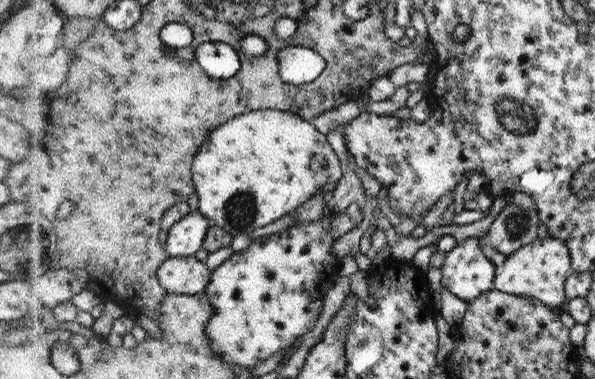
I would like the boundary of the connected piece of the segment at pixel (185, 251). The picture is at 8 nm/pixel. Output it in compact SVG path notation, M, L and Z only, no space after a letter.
M200 211L191 212L171 229L166 246L171 258L195 256L204 248L213 221Z

